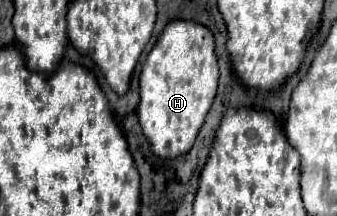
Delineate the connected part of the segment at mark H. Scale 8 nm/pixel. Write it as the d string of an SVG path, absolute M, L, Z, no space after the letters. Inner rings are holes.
M174 19L170 25L164 27L154 49L148 53L140 73L140 103L136 113L142 133L146 135L146 139L152 145L152 151L158 157L168 159L190 151L204 123L204 117L216 97L216 87L218 87L218 57L214 51L214 33L202 23Z

